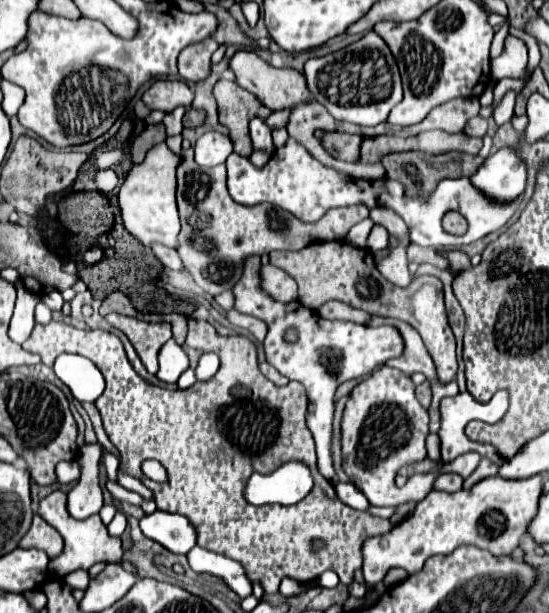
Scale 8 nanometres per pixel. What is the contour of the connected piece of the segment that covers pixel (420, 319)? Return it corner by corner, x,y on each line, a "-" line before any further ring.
317,242
309,244
299,252
283,252
275,250
269,254
271,264
285,270
299,284
299,300
307,308
317,310
321,304
329,300
345,302
353,308
361,308
369,314
391,316
399,320
407,320
423,338
441,382
451,382
457,374
455,360
455,338
447,322
447,312
443,304
443,284
435,276
413,276
407,288
399,288
385,280
381,272
375,268
373,254
367,248
355,248
347,242

